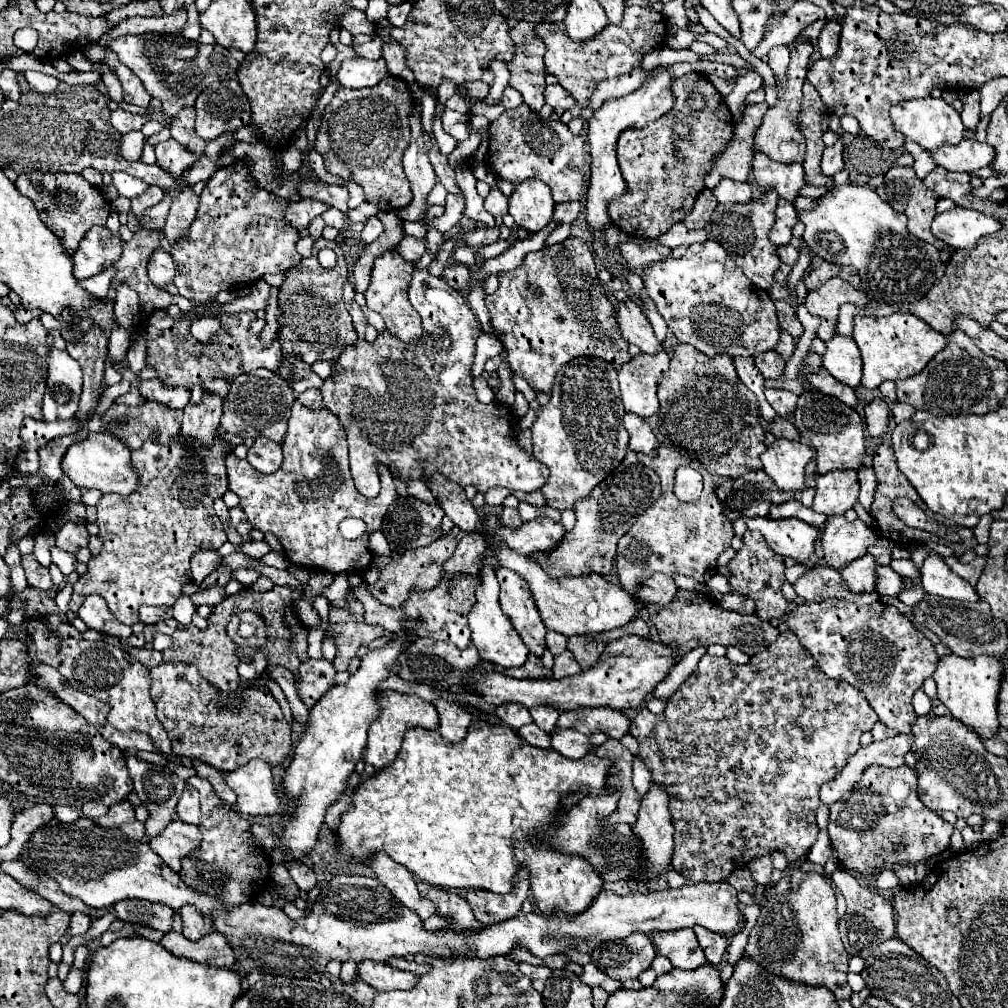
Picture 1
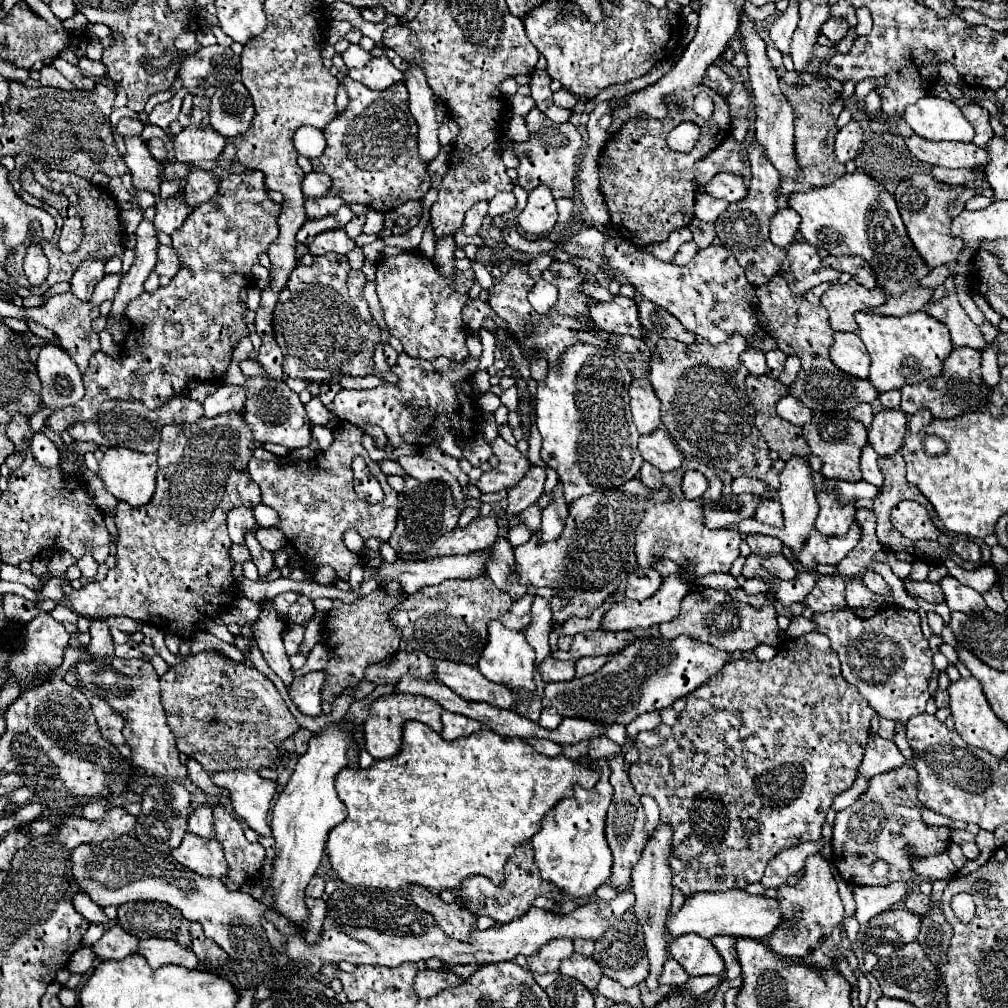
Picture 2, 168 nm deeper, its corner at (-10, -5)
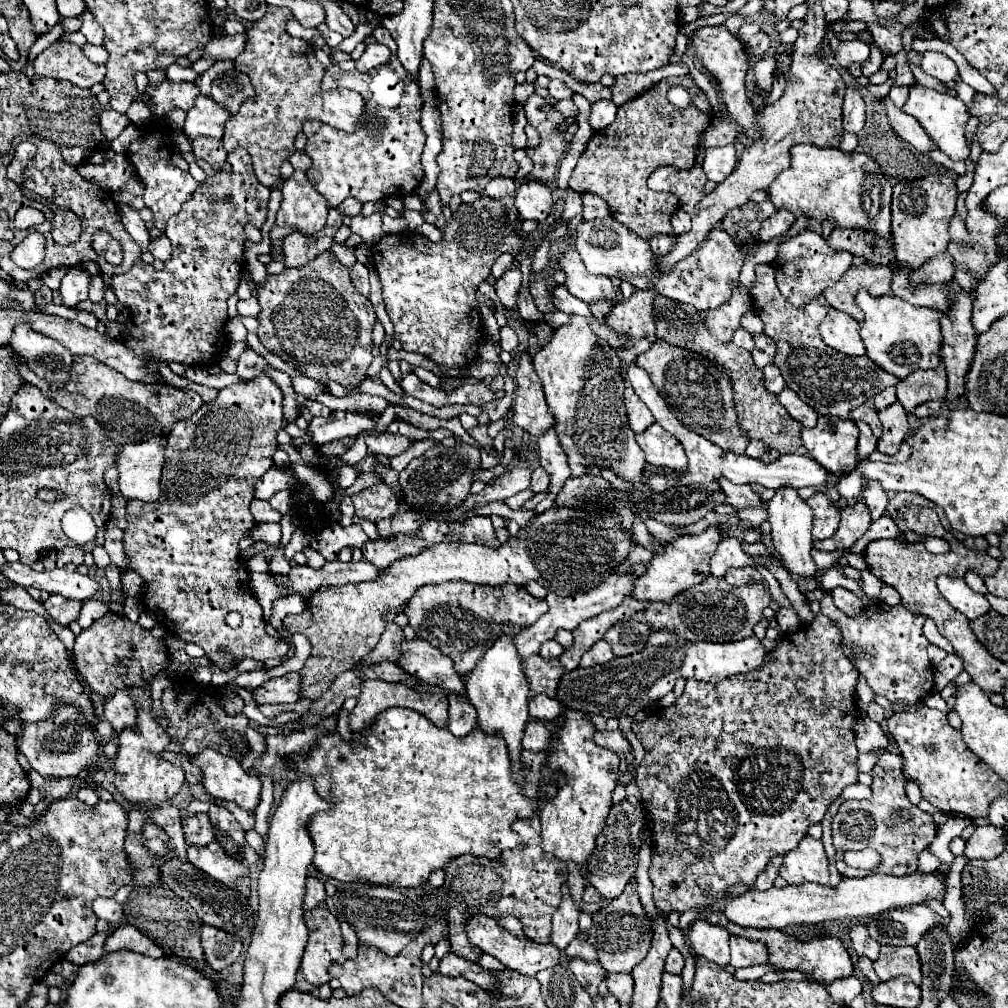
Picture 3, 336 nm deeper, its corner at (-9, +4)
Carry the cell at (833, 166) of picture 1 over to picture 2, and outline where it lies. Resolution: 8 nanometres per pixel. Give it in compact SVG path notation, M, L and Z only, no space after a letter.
M851 120L845 128L839 130L839 134L835 138L835 158L837 158L837 162L847 164L849 160L855 158L859 142L861 142L861 134L863 134L863 130L861 130L859 122L855 122L855 120Z

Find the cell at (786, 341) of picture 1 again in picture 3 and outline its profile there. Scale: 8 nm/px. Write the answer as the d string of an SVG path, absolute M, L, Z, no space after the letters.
M768 365L762 369L764 371L764 385L774 393L778 395L786 385L784 385L784 379L780 375L780 369L776 365Z

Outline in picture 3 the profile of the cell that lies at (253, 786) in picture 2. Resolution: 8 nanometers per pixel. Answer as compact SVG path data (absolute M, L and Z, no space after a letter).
M206 749L192 755L190 759L200 767L202 785L212 797L234 801L246 811L256 809L262 783L258 777L250 777L236 757Z

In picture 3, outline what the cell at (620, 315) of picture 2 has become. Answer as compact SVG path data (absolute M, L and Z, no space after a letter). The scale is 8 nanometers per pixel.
M570 245L564 253L558 255L558 267L564 271L566 275L566 283L564 287L578 299L592 303L596 299L608 299L610 303L616 303L616 295L614 295L614 287L612 281L608 277L598 277L598 275L590 275L582 263L582 259L578 257L578 251Z

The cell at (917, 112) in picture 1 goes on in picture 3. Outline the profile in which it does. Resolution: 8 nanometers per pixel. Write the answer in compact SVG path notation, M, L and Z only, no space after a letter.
M910 85L910 95L908 101L902 107L908 115L916 117L918 123L924 127L924 131L928 133L928 137L932 139L932 143L946 153L952 161L966 161L970 157L970 149L964 137L964 127L968 121L968 109L966 105L948 93L938 93L936 89L928 89L922 85Z

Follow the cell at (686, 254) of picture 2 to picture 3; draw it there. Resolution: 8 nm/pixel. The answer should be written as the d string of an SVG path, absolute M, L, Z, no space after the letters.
M654 235L652 239L648 239L650 251L652 251L656 257L666 255L666 253L674 247L674 241L676 241L676 237L672 237L672 235Z

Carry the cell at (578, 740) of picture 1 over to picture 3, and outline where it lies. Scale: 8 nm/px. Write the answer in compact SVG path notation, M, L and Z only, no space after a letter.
M598 731L594 735L594 741L600 745L600 747L606 747L618 755L624 755L628 751L632 751L628 739L620 733L620 731Z

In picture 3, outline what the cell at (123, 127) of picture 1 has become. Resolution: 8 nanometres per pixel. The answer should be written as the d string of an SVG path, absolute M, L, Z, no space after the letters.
M100 109L98 119L100 119L100 131L108 141L114 141L128 125L128 117L114 109Z

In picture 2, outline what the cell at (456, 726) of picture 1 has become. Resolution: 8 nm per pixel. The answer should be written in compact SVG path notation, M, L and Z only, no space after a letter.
M443 712L443 740L451 742L451 740L457 740L457 738L465 738L473 732L481 730L481 724L473 718L465 718L461 714L455 714L455 712Z

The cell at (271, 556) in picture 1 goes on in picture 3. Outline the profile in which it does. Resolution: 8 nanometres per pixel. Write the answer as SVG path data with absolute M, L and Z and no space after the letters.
M262 523L262 525L256 525L248 533L248 537L252 537L254 541L266 541L268 545L278 545L280 537L282 537L280 523Z

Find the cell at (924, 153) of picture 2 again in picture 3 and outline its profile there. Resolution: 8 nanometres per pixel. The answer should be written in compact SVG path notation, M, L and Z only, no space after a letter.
M884 97L882 103L884 103L884 107L886 107L888 123L890 123L890 127L896 131L896 135L898 135L900 139L904 139L904 141L908 141L910 145L914 145L920 153L928 153L930 149L936 149L936 145L930 143L930 139L926 137L926 131L920 127L920 123L918 123L912 115L904 113L902 109L898 109L898 107L890 101L890 97Z

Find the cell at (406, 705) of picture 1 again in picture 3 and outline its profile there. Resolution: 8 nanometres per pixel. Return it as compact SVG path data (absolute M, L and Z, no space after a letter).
M368 679L362 683L362 693L358 697L356 707L350 711L350 729L356 733L368 729L370 723L374 721L376 713L382 713L384 709L390 709L390 707L414 709L414 711L422 713L426 719L430 719L436 727L446 727L446 723L448 723L448 695L442 687L422 683L420 689L416 689L416 687L408 687L404 683L386 683L380 679Z

